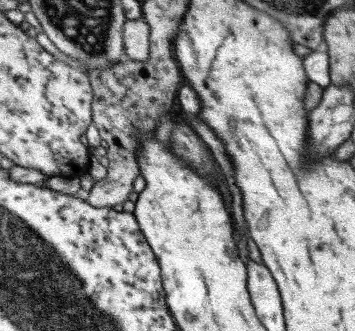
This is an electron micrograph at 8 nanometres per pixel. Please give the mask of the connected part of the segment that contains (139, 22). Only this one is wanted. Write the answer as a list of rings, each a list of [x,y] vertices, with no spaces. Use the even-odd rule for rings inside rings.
[[[141,17],[126,19],[122,25],[122,44],[125,58],[144,62],[149,53],[149,26]]]

